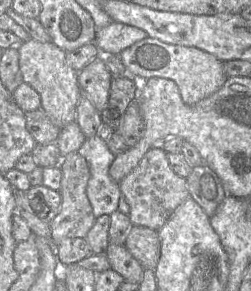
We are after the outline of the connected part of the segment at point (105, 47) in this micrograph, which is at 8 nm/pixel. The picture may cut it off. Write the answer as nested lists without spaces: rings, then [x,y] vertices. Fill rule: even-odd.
[[[119,22],[98,29],[94,43],[101,54],[119,55],[124,49],[148,37],[145,31]]]

